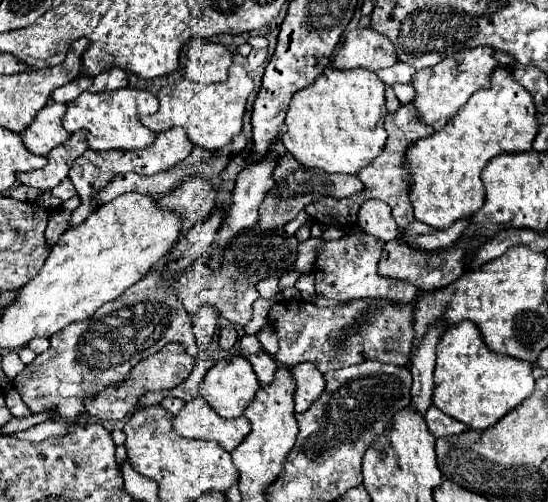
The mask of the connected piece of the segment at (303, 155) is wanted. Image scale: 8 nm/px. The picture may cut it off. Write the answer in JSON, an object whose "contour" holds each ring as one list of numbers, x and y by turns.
{"contour":[[327,67,315,83,293,95,281,137,285,149,307,167,357,175,383,151,387,139,383,129,387,117,385,87,387,85,371,71,339,71]]}

